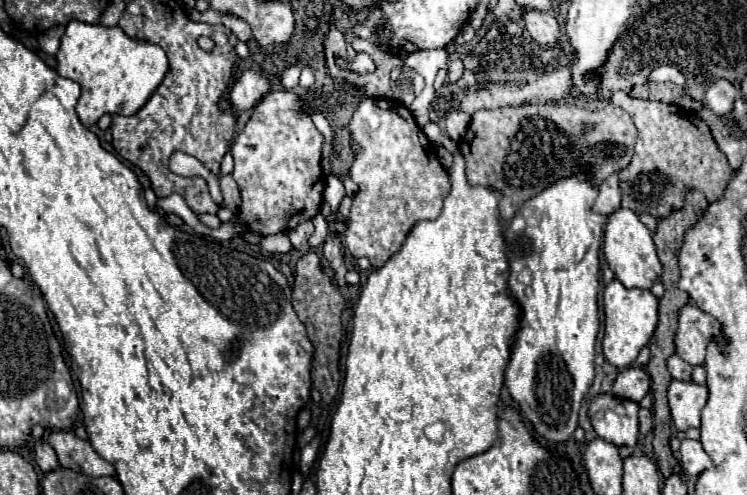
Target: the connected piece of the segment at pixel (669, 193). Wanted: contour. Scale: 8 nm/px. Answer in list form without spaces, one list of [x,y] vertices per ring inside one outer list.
[[[615,91],[611,103],[627,111],[637,127],[637,145],[631,163],[621,169],[621,207],[635,213],[649,213],[655,219],[667,217],[673,209],[683,209],[689,189],[699,189],[707,203],[715,203],[723,197],[723,191],[731,179],[727,157],[719,151],[713,135],[703,119],[693,111],[685,111],[677,105],[661,101],[645,101],[629,97],[625,91]]]

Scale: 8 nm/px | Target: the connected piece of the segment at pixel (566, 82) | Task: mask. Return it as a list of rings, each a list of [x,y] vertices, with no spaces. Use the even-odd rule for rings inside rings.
[[[493,23],[485,37],[473,45],[469,57],[465,59],[465,73],[455,83],[445,83],[435,95],[429,117],[431,121],[443,119],[451,111],[463,111],[473,115],[479,109],[501,109],[501,107],[517,107],[525,103],[555,103],[565,101],[575,93],[575,85],[571,79],[571,65],[575,63],[575,49],[569,39],[563,35],[557,45],[551,49],[541,47],[529,35],[523,37],[507,37],[507,33],[499,33],[499,27]],[[485,69],[487,81],[477,81],[477,71]]]

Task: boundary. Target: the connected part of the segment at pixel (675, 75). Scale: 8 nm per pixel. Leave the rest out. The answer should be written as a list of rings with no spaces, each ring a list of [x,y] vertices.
[[[675,64],[655,67],[655,69],[651,71],[651,75],[649,75],[649,81],[655,81],[655,83],[671,81],[671,83],[685,87],[685,77],[679,73],[679,69]]]

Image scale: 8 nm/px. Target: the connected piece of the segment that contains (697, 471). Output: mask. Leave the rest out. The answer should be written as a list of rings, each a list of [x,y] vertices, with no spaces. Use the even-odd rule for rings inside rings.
[[[683,439],[681,441],[681,449],[679,449],[679,459],[681,459],[681,467],[689,477],[699,477],[703,471],[711,469],[711,459],[705,453],[703,445],[699,441],[693,439]]]

